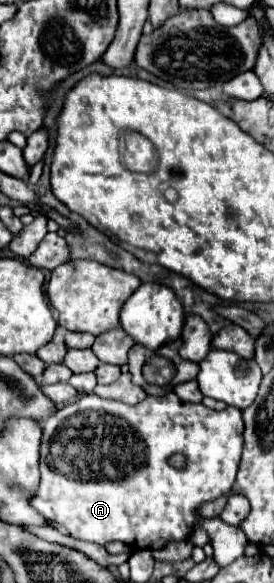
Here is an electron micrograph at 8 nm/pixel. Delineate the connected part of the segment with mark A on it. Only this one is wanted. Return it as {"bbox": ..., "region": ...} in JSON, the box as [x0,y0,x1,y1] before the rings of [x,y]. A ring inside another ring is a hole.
{"bbox":[29,392,247,566],"region":[[[173,392],[167,396],[147,396],[135,406],[119,400],[107,400],[97,394],[85,394],[77,402],[67,404],[45,420],[39,452],[41,482],[37,492],[29,498],[29,504],[45,518],[65,526],[73,538],[101,546],[119,540],[135,550],[163,548],[167,540],[187,538],[195,526],[203,524],[211,536],[215,562],[219,566],[229,566],[239,556],[243,556],[247,538],[239,534],[237,526],[223,526],[219,518],[199,522],[195,508],[229,492],[235,482],[241,450],[243,420],[241,410],[235,410],[233,406],[217,412],[203,404],[183,402]],[[175,452],[187,454],[185,470],[177,470],[167,464],[167,458]]]}

